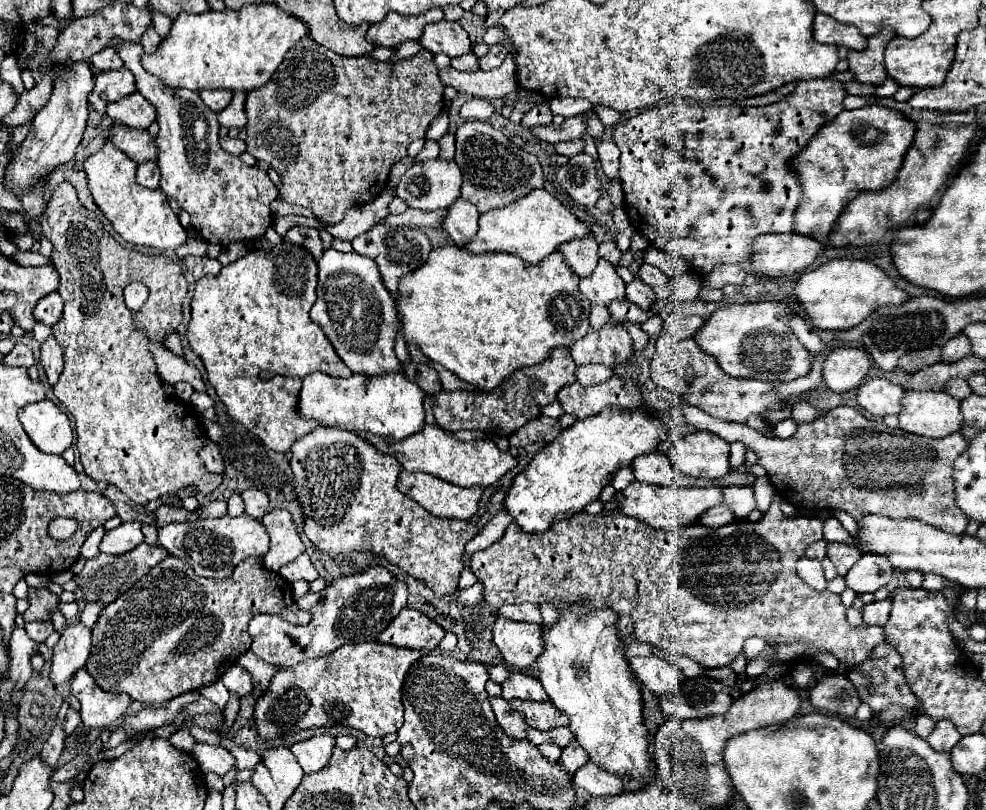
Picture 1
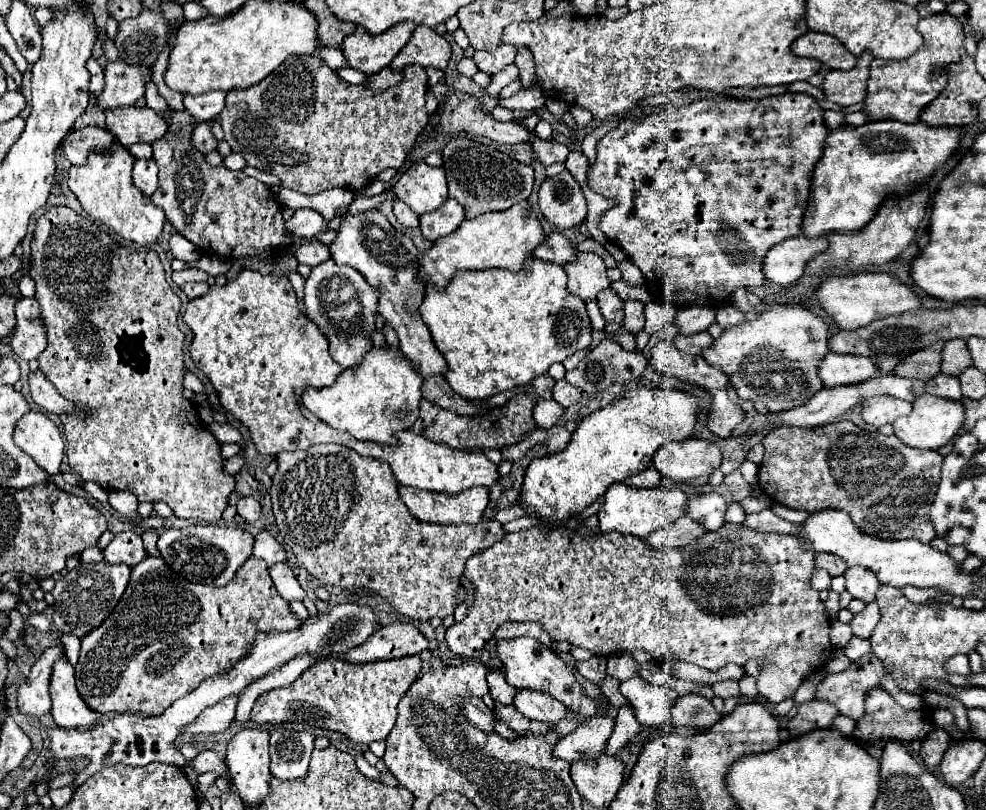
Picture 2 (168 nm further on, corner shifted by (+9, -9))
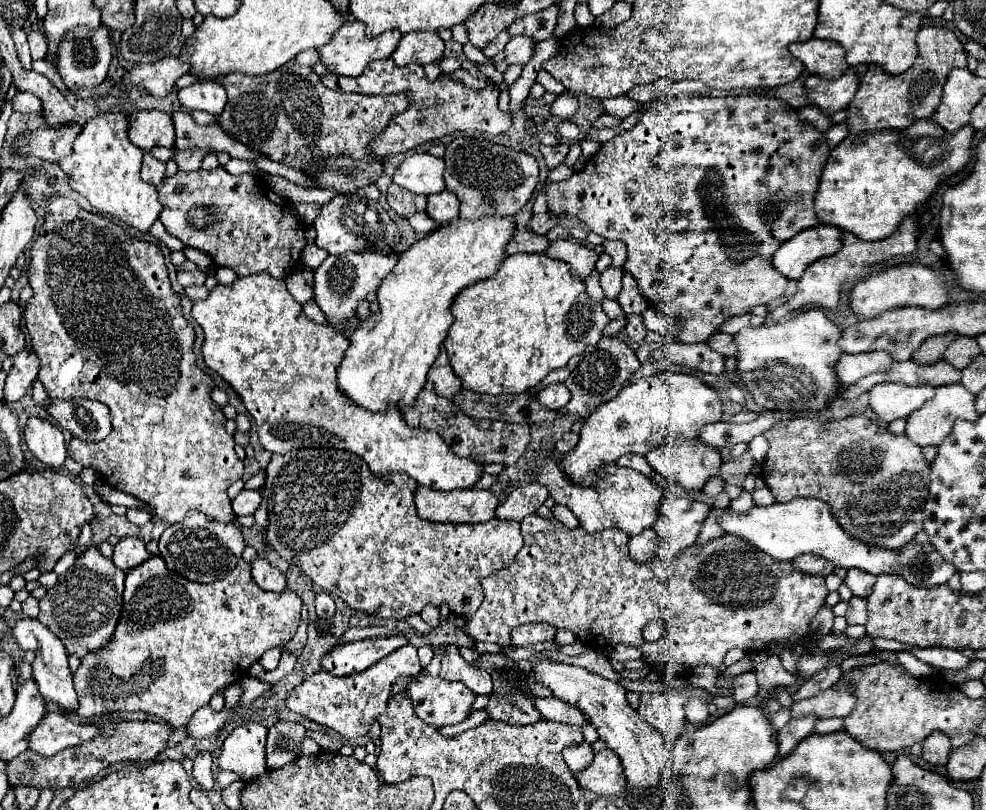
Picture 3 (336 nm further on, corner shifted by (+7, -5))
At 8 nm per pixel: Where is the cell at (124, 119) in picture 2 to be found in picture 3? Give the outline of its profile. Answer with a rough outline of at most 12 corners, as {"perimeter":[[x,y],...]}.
{"perimeter":[[163,111],[131,113],[129,139],[143,151],[173,147],[173,121]]}

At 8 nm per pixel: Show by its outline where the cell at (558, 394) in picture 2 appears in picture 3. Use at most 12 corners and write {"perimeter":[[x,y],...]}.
{"perimeter":[[553,383],[537,393],[537,401],[561,411],[569,401],[563,383]]}

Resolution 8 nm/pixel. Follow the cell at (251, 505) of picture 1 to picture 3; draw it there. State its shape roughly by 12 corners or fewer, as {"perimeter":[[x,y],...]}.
{"perimeter":[[243,489],[231,501],[239,515],[253,515],[261,505],[259,491]]}

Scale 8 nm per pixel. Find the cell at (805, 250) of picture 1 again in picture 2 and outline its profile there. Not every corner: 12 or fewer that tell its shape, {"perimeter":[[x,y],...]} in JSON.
{"perimeter":[[785,239],[763,259],[771,283],[791,285],[827,239]]}

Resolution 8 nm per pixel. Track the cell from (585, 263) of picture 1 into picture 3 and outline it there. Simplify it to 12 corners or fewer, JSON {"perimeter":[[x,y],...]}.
{"perimeter":[[517,229],[505,245],[505,255],[545,253],[547,237]]}

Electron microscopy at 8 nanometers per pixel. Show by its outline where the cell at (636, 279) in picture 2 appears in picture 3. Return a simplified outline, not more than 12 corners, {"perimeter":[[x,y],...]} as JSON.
{"perimeter":[[613,239],[605,241],[605,253],[613,265],[623,267],[627,259],[627,245]]}

